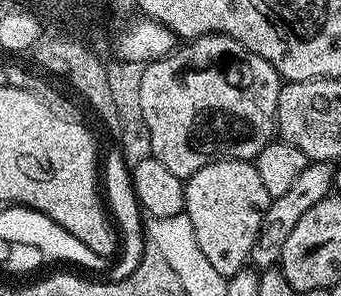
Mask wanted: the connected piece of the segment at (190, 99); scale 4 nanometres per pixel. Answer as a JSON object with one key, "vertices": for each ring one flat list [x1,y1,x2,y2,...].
{"vertices":[[224,33,193,37,168,57,144,64,143,69,139,100,151,124,155,157,173,175,186,179,214,161,254,162,256,155,276,136,277,99,284,82,273,63,261,59,261,55,249,51,237,39]]}

